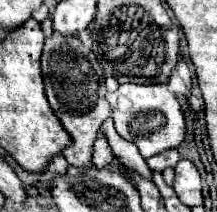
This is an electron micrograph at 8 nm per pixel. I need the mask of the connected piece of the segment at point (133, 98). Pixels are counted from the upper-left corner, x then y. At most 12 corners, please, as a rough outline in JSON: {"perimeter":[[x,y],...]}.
{"perimeter":[[167,85],[107,93],[117,133],[147,159],[185,141]]}

